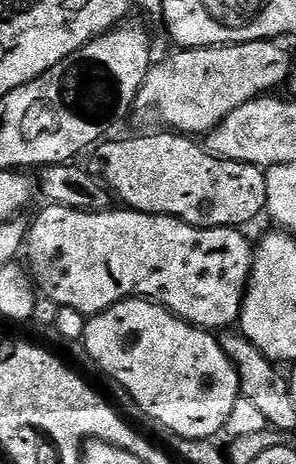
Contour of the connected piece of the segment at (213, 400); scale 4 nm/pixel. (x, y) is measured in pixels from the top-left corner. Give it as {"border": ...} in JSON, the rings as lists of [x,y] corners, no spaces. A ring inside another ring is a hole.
{"border":[[[134,298],[132,300],[124,300],[115,306],[111,306],[107,310],[103,310],[97,316],[88,317],[85,325],[85,339],[83,347],[89,351],[89,356],[118,384],[121,388],[129,391],[129,396],[154,420],[157,424],[162,424],[173,436],[182,436],[188,440],[213,440],[220,437],[225,431],[225,423],[227,418],[231,418],[231,414],[235,410],[235,402],[241,396],[241,383],[239,382],[239,374],[235,370],[235,366],[227,358],[227,354],[223,354],[221,349],[221,341],[212,331],[204,328],[196,328],[194,324],[189,324],[185,320],[179,319],[175,313],[158,304],[156,300],[143,300]]]}

